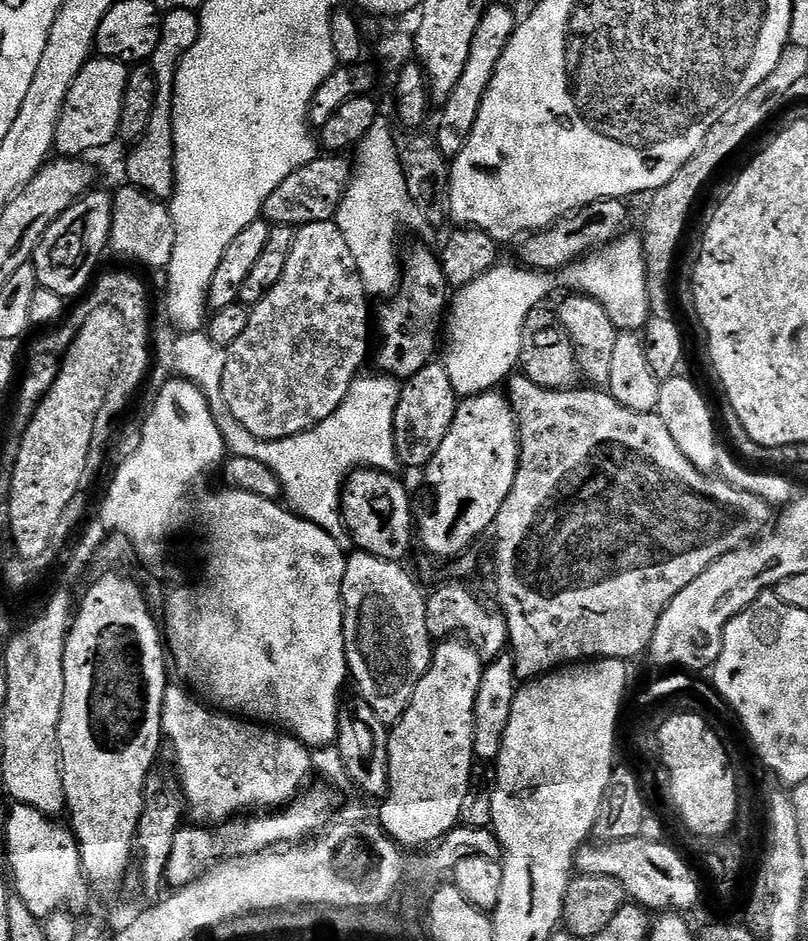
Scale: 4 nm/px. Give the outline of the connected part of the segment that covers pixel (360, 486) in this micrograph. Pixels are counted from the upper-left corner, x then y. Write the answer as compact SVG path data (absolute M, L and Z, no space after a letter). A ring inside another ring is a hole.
M371 468L349 473L341 491L341 521L355 549L400 562L414 542L414 508L405 486L396 478L393 473Z

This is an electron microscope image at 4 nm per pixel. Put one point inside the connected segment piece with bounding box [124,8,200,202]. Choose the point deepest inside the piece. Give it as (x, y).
(151, 166)

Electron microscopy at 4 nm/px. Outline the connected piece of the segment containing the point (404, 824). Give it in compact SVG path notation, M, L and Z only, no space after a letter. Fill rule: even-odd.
M460 638L439 641L432 649L432 661L422 674L407 710L388 733L388 790L382 797L378 823L401 848L427 849L460 824L460 807L474 771L474 698L485 665L469 644Z

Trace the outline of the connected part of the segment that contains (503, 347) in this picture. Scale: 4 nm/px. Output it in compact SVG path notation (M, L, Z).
M503 264L455 289L451 297L447 327L442 332L442 363L457 397L499 389L513 375L520 363L520 331L529 314L547 301L544 299L552 290L549 273Z

